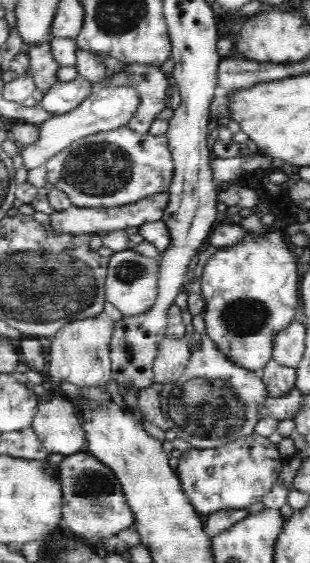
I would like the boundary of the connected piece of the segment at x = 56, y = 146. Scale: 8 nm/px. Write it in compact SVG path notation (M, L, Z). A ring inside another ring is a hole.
M131 84L94 86L93 93L77 109L68 111L65 115L51 116L39 125L41 130L39 143L27 148L20 147L20 159L27 169L44 165L51 157L61 153L79 139L129 127L138 114L139 107L141 107L141 92L137 90L137 86Z

